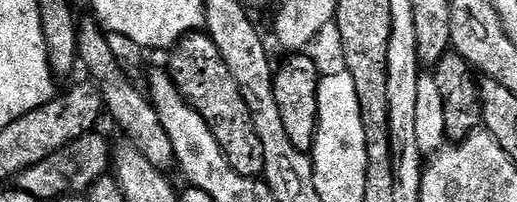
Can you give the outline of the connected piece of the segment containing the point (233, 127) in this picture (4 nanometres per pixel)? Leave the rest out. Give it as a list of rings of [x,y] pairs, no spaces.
[[[193,32],[180,39],[170,57],[172,63],[167,63],[166,69],[172,75],[178,92],[194,108],[194,112],[198,112],[198,116],[206,120],[230,168],[234,168],[238,176],[259,179],[266,164],[266,148],[254,128],[250,108],[246,108],[246,100],[242,100],[238,84],[234,76],[230,76],[230,68],[226,68],[222,52],[218,52],[218,44],[214,44],[214,40],[206,32]]]

